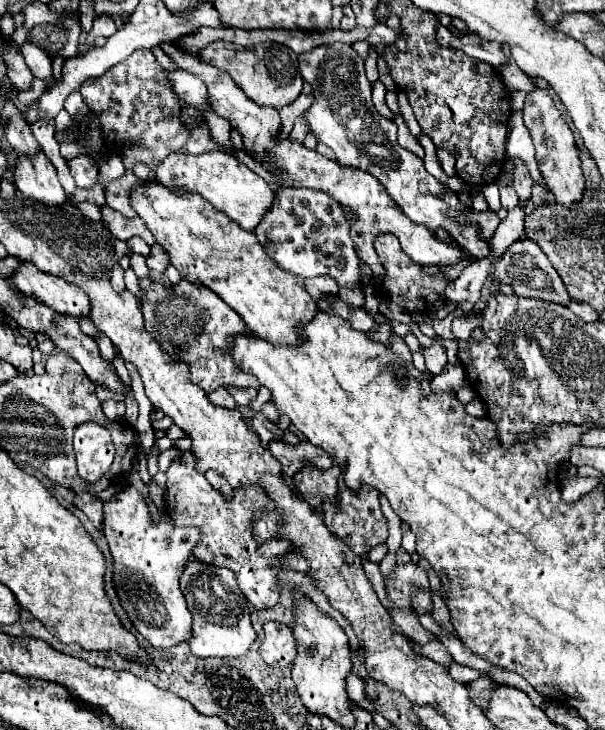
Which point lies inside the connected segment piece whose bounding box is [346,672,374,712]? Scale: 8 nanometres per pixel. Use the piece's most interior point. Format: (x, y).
(354, 685)

